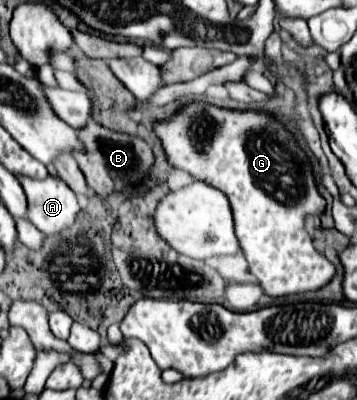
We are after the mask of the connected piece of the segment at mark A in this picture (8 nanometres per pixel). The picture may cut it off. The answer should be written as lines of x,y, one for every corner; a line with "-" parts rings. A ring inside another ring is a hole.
20,178
28,196
28,218
46,236
60,236
68,230
82,212
76,194
58,178
46,180

